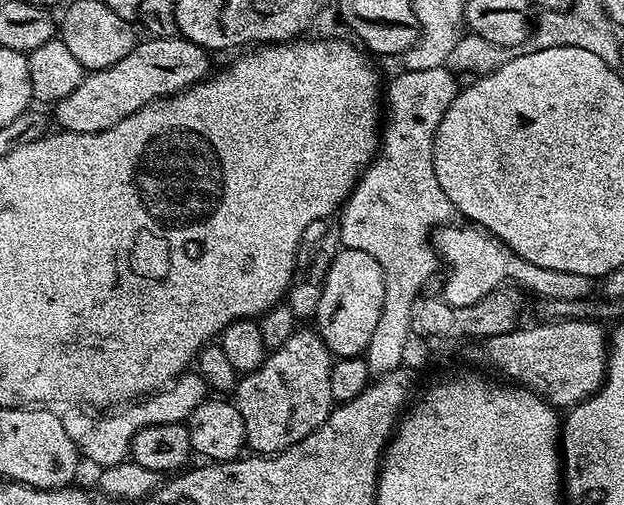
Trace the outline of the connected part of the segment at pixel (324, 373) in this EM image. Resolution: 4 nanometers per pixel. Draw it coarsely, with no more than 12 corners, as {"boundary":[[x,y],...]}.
{"boundary":[[300,328],[238,378],[256,454],[284,453],[336,404],[333,355]]}

